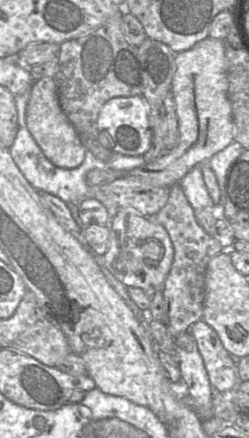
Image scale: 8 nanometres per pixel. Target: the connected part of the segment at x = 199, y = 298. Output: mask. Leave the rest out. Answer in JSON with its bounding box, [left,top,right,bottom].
[146,184,223,337]

